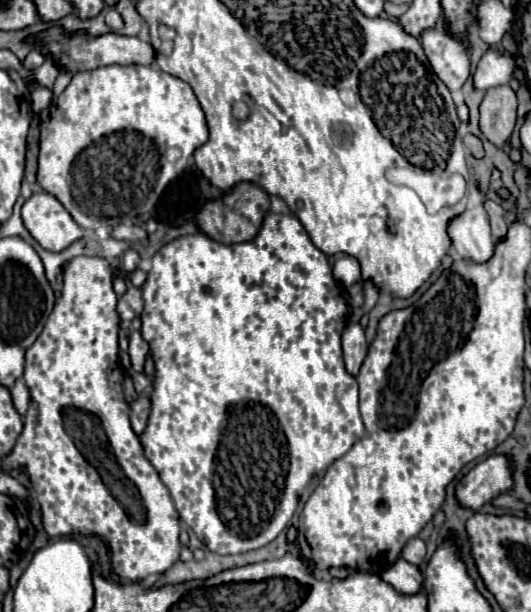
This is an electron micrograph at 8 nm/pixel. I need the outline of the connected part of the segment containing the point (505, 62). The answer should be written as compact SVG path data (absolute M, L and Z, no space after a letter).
M490 49L478 63L478 69L474 73L474 89L486 91L490 87L504 85L512 79L512 71L514 59L504 51Z

